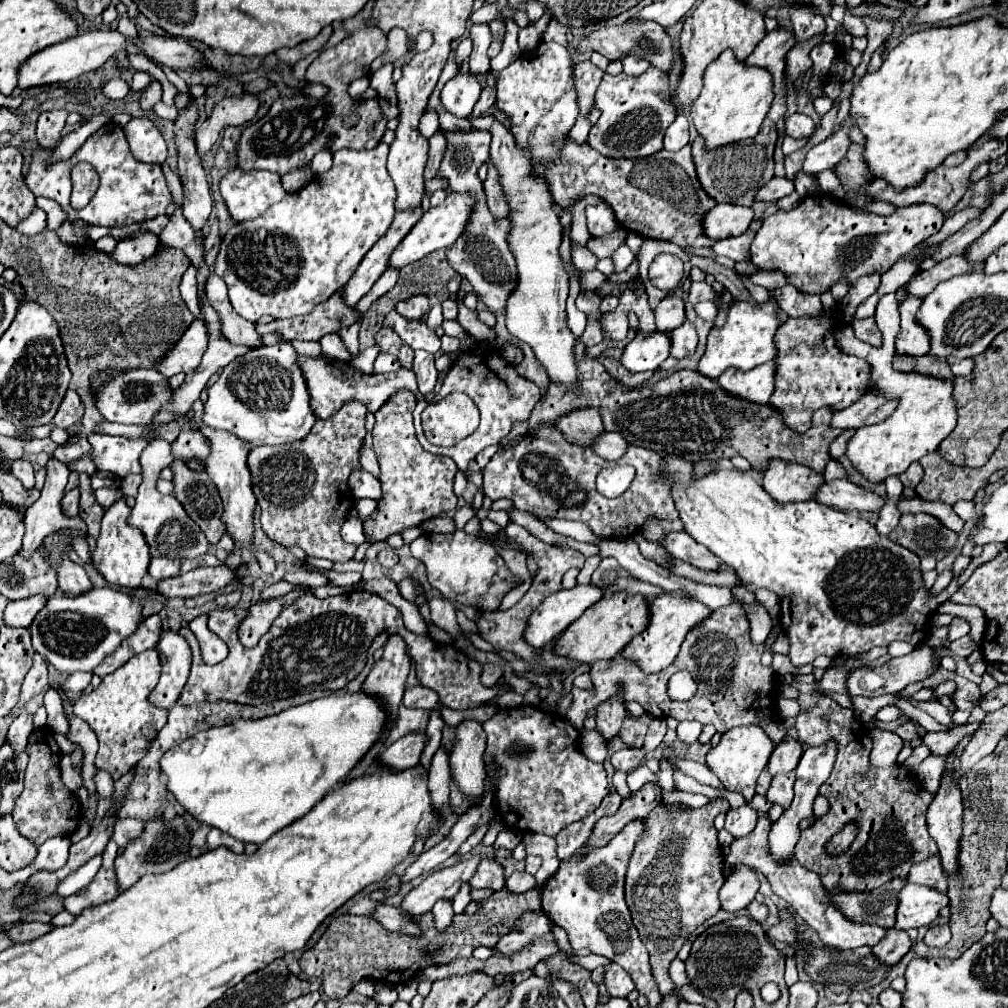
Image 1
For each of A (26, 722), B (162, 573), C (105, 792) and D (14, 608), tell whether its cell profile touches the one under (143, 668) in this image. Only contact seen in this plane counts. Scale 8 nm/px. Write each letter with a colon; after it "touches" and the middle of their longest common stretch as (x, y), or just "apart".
A: apart
B: apart
C: touches (108, 772)
D: apart

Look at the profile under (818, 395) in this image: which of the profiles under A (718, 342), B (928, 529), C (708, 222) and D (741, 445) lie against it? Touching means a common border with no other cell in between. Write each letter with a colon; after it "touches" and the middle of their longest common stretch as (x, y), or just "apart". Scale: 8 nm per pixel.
A: touches (774, 343)
B: apart
C: apart
D: touches (792, 428)

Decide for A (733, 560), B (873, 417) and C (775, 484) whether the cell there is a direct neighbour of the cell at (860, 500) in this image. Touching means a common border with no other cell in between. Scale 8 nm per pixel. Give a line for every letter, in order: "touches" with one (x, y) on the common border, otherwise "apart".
A: touches (834, 508)
B: apart
C: touches (815, 489)

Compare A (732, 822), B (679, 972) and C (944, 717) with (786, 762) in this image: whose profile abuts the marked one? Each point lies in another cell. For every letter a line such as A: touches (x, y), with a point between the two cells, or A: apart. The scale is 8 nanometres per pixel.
A: apart
B: apart
C: apart

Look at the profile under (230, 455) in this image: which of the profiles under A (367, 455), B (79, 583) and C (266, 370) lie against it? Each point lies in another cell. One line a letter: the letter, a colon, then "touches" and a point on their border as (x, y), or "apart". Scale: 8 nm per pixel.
A: apart
B: apart
C: touches (221, 429)

